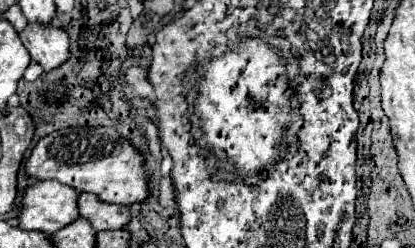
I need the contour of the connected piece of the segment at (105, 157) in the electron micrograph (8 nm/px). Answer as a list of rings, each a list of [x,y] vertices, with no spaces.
[[[67,128],[67,130],[51,132],[35,144],[31,156],[25,162],[25,172],[35,180],[57,180],[79,192],[93,192],[103,202],[121,204],[121,206],[141,202],[143,198],[149,196],[143,156],[125,138],[121,138],[115,132],[115,128]]]

